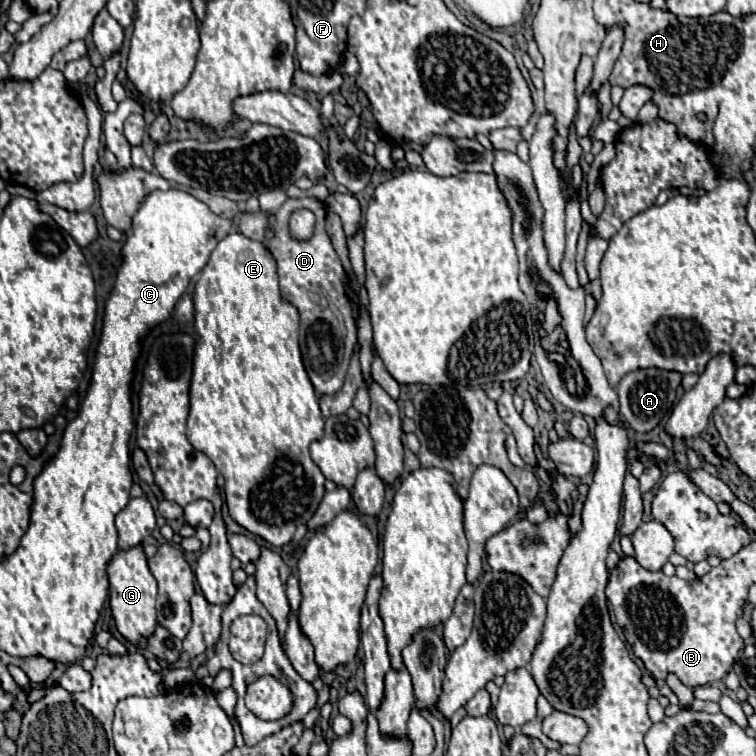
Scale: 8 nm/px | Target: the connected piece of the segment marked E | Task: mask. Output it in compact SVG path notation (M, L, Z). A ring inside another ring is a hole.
M230 233L212 251L210 261L206 263L206 267L202 269L202 273L196 279L194 309L196 309L194 311L194 317L196 317L194 327L198 333L198 341L196 341L196 351L194 351L194 371L192 371L192 385L190 385L189 391L190 409L186 423L186 437L192 443L192 447L202 451L204 455L208 455L212 459L212 463L216 465L216 469L222 473L222 477L225 479L224 497L230 517L238 525L248 529L252 535L262 537L270 545L276 545L276 547L286 545L292 541L296 527L308 523L308 519L318 509L318 505L324 497L324 481L326 481L322 471L310 459L310 443L324 435L324 419L322 419L322 413L318 407L318 397L314 393L314 387L312 387L312 383L304 371L304 365L302 365L298 341L299 313L294 305L286 303L280 297L276 261L274 261L272 253L262 243L252 241L252 239L244 237L242 233Z

